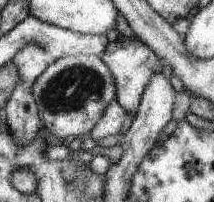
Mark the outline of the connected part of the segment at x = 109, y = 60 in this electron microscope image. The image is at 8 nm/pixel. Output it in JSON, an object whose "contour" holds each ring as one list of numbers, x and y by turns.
{"contour":[[110,38,106,49,99,55,103,63,110,69,114,77,114,84,116,89,116,101,124,107,128,113,136,114,140,101,142,100,142,93,146,89,146,85,150,83,150,77,158,71,163,71,164,62,156,55,150,47,147,47,142,41,137,38]]}

